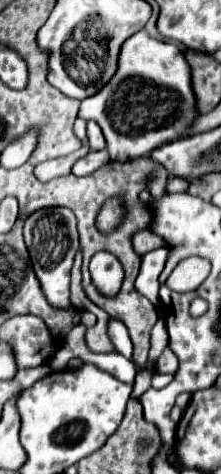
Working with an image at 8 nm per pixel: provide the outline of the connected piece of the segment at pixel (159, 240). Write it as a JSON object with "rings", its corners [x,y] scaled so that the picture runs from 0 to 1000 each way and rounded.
{"rings":[[[656,483],[656,487],[638,487],[638,492],[611,496],[611,530],[620,530],[629,538],[656,538],[665,530],[683,530],[683,525],[701,525],[701,521],[756,521],[756,517],[765,517],[765,513],[756,513],[738,500],[683,492],[674,483]]]}

